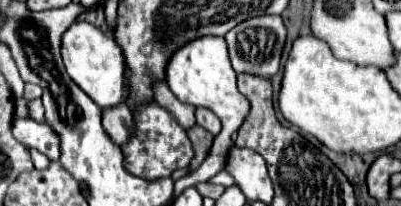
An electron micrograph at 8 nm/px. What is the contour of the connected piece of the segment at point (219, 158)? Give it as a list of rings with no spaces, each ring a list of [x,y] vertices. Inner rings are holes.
[[[206,35],[206,37],[198,37],[194,41],[188,41],[184,47],[176,49],[170,59],[172,61],[168,61],[168,67],[166,67],[166,83],[172,89],[172,93],[184,103],[212,109],[222,119],[222,133],[216,135],[208,159],[200,165],[200,169],[196,173],[190,175],[194,179],[194,183],[208,181],[210,177],[218,175],[220,171],[224,171],[228,167],[227,155],[230,147],[234,147],[232,133],[242,125],[244,117],[248,115],[250,105],[248,105],[248,99],[236,87],[236,73],[230,65],[224,37]]]

